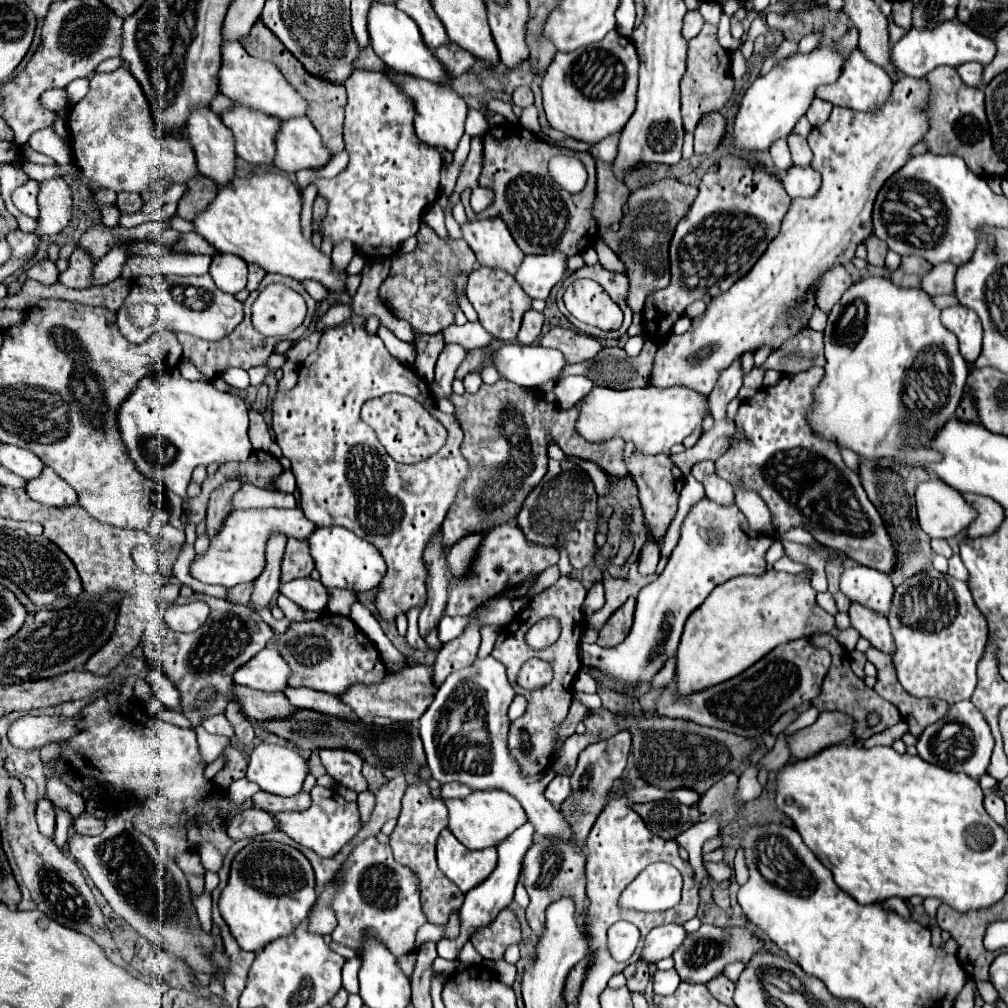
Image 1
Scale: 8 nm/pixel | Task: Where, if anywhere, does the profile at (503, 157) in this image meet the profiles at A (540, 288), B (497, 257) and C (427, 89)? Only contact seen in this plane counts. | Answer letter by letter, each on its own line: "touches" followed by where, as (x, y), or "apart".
A: touches (548, 253)
B: touches (507, 228)
C: apart

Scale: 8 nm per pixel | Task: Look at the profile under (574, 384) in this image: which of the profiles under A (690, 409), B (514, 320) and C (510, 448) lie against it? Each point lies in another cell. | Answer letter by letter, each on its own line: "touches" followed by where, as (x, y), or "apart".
A: touches (587, 393)
B: apart
C: touches (565, 408)

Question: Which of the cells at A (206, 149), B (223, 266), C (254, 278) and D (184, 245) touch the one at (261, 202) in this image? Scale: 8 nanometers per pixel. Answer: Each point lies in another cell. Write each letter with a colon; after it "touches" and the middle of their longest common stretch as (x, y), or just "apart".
A: touches (228, 184)
B: touches (234, 254)
C: touches (258, 265)
D: touches (206, 240)

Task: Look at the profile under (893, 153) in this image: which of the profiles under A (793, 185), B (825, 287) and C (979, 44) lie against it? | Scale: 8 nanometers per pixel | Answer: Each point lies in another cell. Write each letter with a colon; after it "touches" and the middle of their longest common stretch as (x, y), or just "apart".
A: touches (819, 187)
B: touches (819, 281)
C: touches (912, 77)

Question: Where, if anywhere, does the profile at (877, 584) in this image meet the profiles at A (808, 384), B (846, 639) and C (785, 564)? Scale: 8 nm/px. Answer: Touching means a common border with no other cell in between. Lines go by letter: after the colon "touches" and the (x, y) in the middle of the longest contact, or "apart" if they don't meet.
A: touches (872, 568)
B: apart
C: apart

